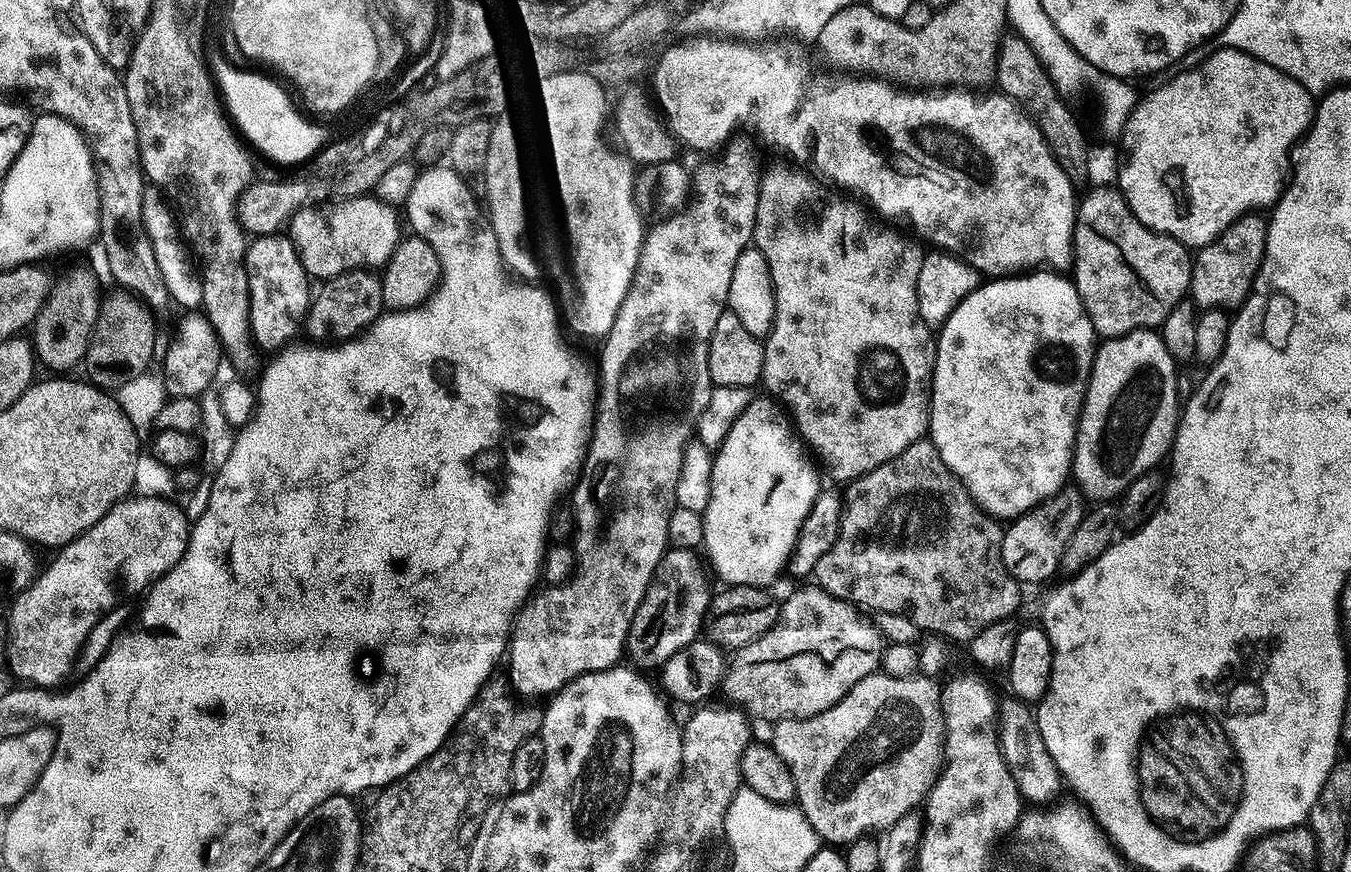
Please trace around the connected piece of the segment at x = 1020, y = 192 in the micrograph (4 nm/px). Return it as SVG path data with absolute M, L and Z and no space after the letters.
M860 78L860 124L866 125L868 130L881 128L886 135L892 136L896 132L895 124L909 124L916 128L916 136L912 136L904 144L904 156L896 156L892 164L879 152L872 148L873 141L869 137L856 140L852 148L840 148L840 179L837 185L844 188L857 188L864 192L869 205L874 204L878 211L886 216L910 216L914 218L928 232L945 232L956 240L961 240L972 251L971 261L983 272L992 278L1003 278L1009 274L1020 274L1025 270L1036 270L1047 266L1052 270L1068 270L1074 264L1074 241L1076 239L1076 210L1078 207L1078 192L1073 188L1066 170L1057 162L1056 155L1040 133L1036 121L1021 108L1011 96L976 96L972 90L901 90L888 82L881 82L876 78Z

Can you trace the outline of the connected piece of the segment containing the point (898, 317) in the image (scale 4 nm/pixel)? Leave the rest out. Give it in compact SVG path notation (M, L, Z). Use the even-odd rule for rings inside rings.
M784 168L777 176L763 177L754 244L767 256L768 267L772 270L776 325L773 326L768 340L763 341L762 384L770 391L777 392L772 394L786 405L801 441L817 457L820 455L822 459L828 460L833 478L855 482L870 470L890 462L890 458L898 458L898 454L902 454L906 446L925 439L929 431L928 417L932 407L932 371L936 366L936 341L933 329L929 328L928 323L920 316L918 278L924 265L925 249L920 249L910 237L903 236L892 228L883 228L882 225L875 224L868 217L869 209L863 203L855 204L854 201L839 196L835 187L829 187L819 184L814 177L807 176L796 168Z

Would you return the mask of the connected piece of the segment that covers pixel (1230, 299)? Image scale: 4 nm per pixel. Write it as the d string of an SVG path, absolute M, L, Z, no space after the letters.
M1249 214L1234 221L1218 239L1195 253L1190 296L1197 309L1239 309L1247 300L1252 290L1252 281L1264 261L1267 233L1267 219L1260 214Z

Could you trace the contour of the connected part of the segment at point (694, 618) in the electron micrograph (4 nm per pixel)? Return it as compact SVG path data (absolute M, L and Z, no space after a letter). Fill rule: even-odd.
M669 547L660 560L659 569L652 577L652 584L646 590L628 631L626 656L633 660L631 663L637 669L659 669L678 650L682 650L682 646L701 635L714 592L708 589L709 573L706 568L704 573L695 555L697 553L691 548Z

